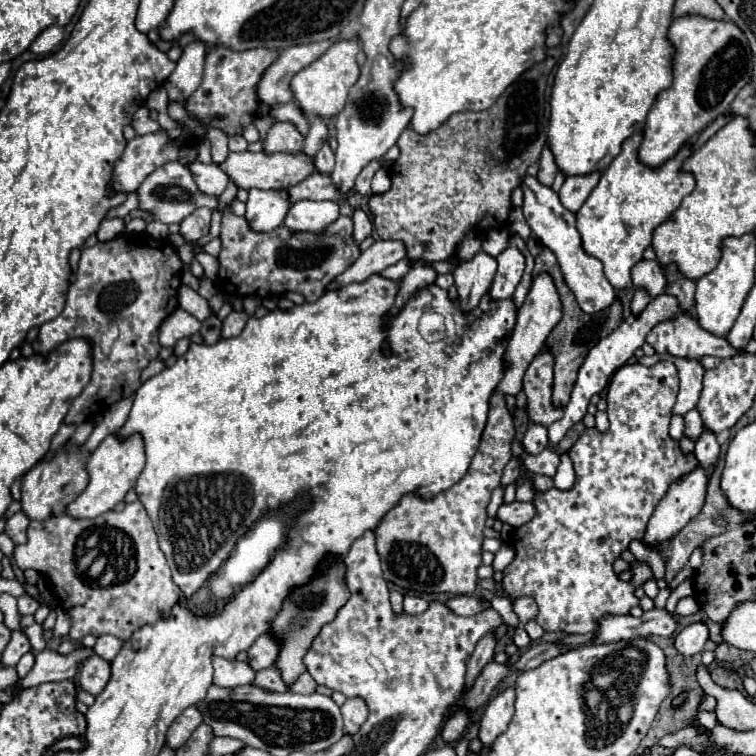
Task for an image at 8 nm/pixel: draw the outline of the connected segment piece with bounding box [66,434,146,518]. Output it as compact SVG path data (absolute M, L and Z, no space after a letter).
M138 434L126 440L118 440L116 436L106 436L86 462L86 470L90 476L88 486L78 498L74 498L66 506L66 514L72 518L98 518L100 514L112 510L118 502L124 500L126 492L134 488L134 482L138 480L138 474L142 472L144 464L146 464L146 454L142 450L142 438L138 438Z

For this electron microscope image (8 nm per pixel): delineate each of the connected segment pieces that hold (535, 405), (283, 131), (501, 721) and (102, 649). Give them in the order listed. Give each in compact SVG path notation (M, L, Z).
M542 350L524 374L524 392L528 396L528 416L536 424L552 424L562 418L562 410L552 406L552 366L554 358Z
M276 122L268 130L262 144L264 144L264 154L276 154L276 152L298 154L304 146L304 136L292 124Z
M506 688L486 706L478 732L478 738L482 740L484 746L490 746L490 742L494 742L494 738L498 738L498 734L502 734L510 724L510 718L514 714L514 700L516 700L516 690Z
M106 634L106 636L100 636L100 638L98 638L98 642L96 642L96 646L94 646L92 650L94 650L94 654L98 654L100 658L112 662L114 656L120 652L120 648L122 648L122 642L120 642L118 638Z

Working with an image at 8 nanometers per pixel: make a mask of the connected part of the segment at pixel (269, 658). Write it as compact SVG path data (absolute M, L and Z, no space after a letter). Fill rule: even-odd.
M266 634L258 636L256 642L248 648L248 664L252 670L270 668L276 656L278 656L278 646L274 646L274 638L266 638Z

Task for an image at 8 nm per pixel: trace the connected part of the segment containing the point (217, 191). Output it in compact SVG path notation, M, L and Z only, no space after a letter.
M196 160L196 162L190 162L188 170L192 172L194 182L198 184L200 192L204 192L204 194L220 196L228 186L226 172L222 172L218 168L218 164L202 164Z

